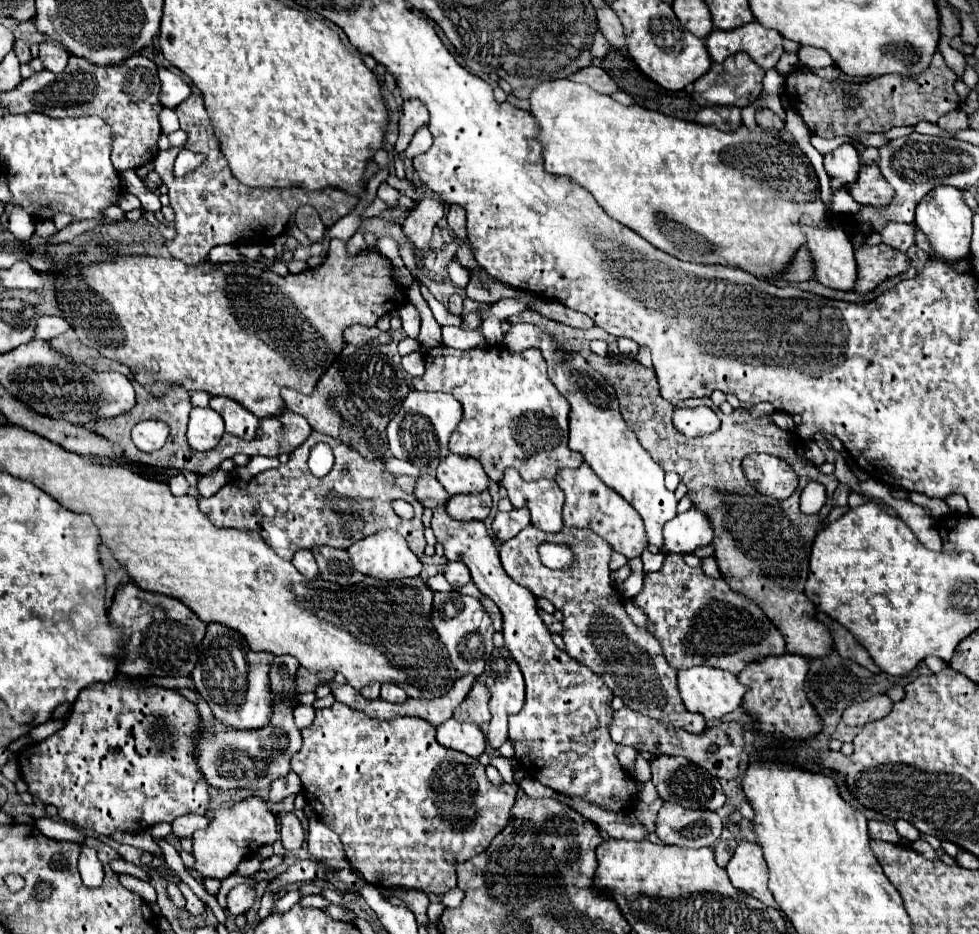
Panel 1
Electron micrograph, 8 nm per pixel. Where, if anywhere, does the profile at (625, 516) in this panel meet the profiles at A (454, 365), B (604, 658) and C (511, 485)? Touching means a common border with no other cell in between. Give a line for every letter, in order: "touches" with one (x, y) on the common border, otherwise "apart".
A: touches (568, 468)
B: touches (593, 531)
C: touches (563, 502)

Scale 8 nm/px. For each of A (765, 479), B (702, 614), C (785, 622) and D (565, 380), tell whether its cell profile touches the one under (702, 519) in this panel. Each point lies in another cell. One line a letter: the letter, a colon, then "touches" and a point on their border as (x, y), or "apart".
A: apart
B: touches (676, 552)
C: touches (709, 519)
D: touches (662, 530)

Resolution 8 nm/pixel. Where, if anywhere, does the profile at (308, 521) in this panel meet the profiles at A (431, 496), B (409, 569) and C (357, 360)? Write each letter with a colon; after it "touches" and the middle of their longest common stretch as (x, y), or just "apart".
A: touches (417, 500)
B: touches (391, 529)
C: touches (348, 445)

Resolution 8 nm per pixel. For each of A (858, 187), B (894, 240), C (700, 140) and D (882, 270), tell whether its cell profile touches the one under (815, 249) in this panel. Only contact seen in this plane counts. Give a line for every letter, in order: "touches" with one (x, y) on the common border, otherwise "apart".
A: apart
B: apart
C: touches (802, 233)
D: touches (856, 268)

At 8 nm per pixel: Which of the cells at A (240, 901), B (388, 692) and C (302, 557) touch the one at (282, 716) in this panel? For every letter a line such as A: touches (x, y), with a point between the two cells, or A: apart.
A: apart
B: apart
C: apart

